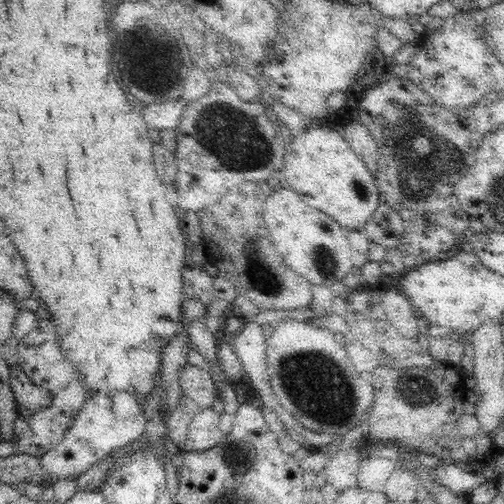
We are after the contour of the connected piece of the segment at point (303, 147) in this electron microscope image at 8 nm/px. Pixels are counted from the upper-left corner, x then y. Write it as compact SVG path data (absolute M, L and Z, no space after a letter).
M324 126L306 128L296 138L294 138L294 134L290 134L288 138L292 138L292 140L288 142L288 148L285 148L284 174L286 174L290 189L294 190L304 202L308 202L308 206L318 208L318 210L326 212L328 216L332 216L336 222L340 222L345 230L361 230L380 204L380 193L375 178L368 172L364 162L352 152L352 148L346 144L346 140L332 128L324 128Z

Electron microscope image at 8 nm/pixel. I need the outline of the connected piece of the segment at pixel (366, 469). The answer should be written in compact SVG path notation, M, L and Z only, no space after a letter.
M364 457L359 463L356 488L383 492L386 480L394 472L395 465L393 462L390 463L388 458Z

